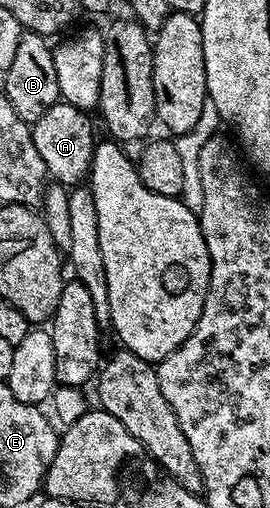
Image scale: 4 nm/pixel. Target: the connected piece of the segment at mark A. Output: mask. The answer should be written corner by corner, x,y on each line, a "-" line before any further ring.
66,102
54,104
37,122
31,125
33,146
45,162
48,177
54,183
64,186
75,186
88,179
91,170
91,159
95,153
97,135
86,111

